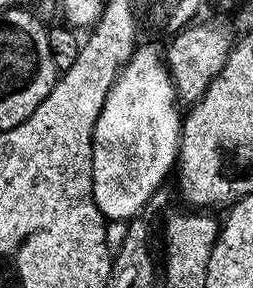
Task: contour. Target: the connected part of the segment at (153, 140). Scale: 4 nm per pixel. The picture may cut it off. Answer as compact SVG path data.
M141 44L133 51L132 57L124 62L120 72L116 74L114 83L102 103L102 109L94 123L92 131L92 194L94 195L94 203L100 208L100 213L105 219L112 220L113 217L114 220L124 223L136 217L145 208L143 205L151 199L152 192L163 183L164 176L167 173L169 176L173 172L180 151L180 126L182 124L182 113L181 110L176 110L176 105L178 106L176 87L172 84L172 76L168 73L168 67L161 50L159 53L152 45Z

